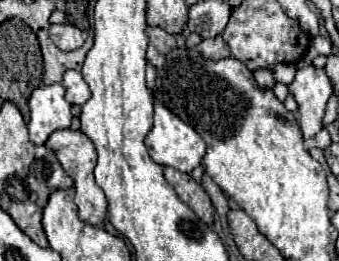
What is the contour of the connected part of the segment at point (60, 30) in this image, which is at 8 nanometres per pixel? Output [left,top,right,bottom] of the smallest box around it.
[50,23,84,51]

